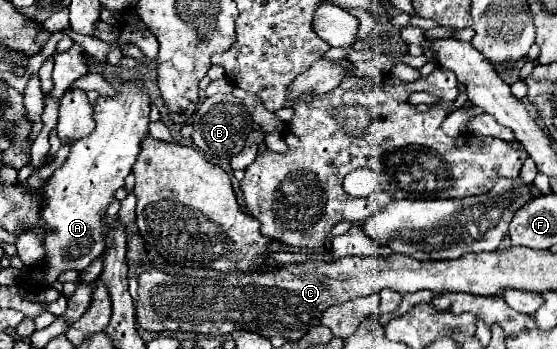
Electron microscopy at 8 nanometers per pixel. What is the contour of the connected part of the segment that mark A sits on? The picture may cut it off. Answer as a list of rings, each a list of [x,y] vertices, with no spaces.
[[[126,80],[116,88],[114,96],[100,96],[94,102],[94,122],[96,128],[90,136],[76,140],[70,148],[66,162],[52,174],[52,178],[44,184],[44,208],[40,214],[46,216],[46,224],[50,230],[44,234],[44,248],[48,264],[42,268],[33,268],[28,284],[38,288],[38,284],[52,284],[66,270],[86,270],[104,250],[104,216],[108,204],[114,200],[114,192],[124,184],[124,178],[130,174],[136,156],[140,152],[140,142],[148,134],[148,114],[150,114],[150,98],[142,80]]]

